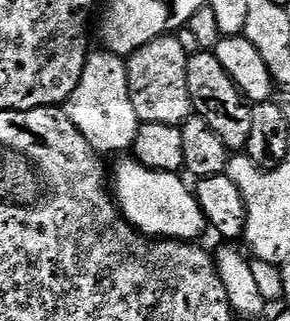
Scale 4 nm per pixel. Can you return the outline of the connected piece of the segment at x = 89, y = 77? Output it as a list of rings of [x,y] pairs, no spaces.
[[[96,51],[89,54],[89,61],[84,65],[84,74],[78,87],[66,102],[66,116],[76,124],[76,129],[91,143],[93,149],[124,149],[133,144],[134,129],[128,126],[136,121],[136,112],[132,106],[132,97],[128,93],[127,64],[119,54]]]

